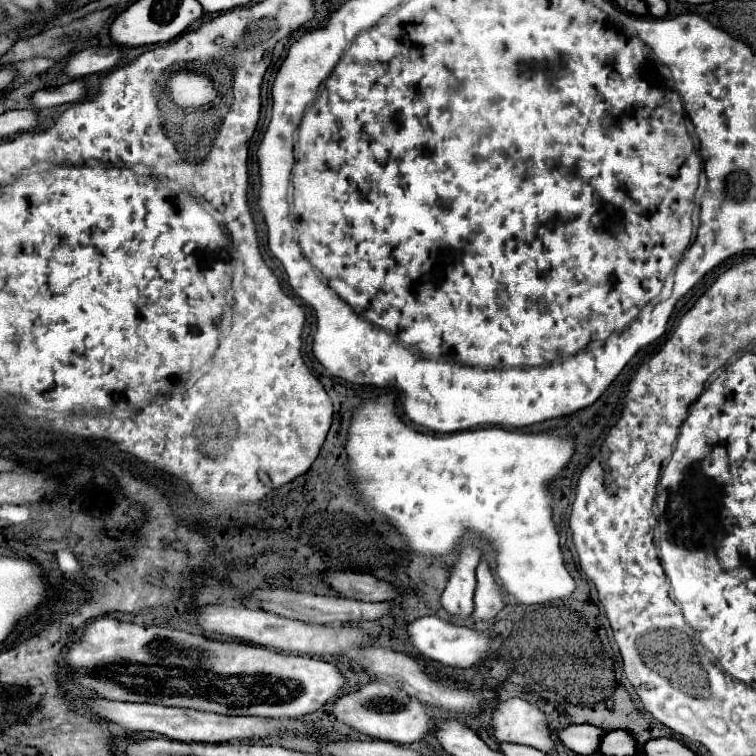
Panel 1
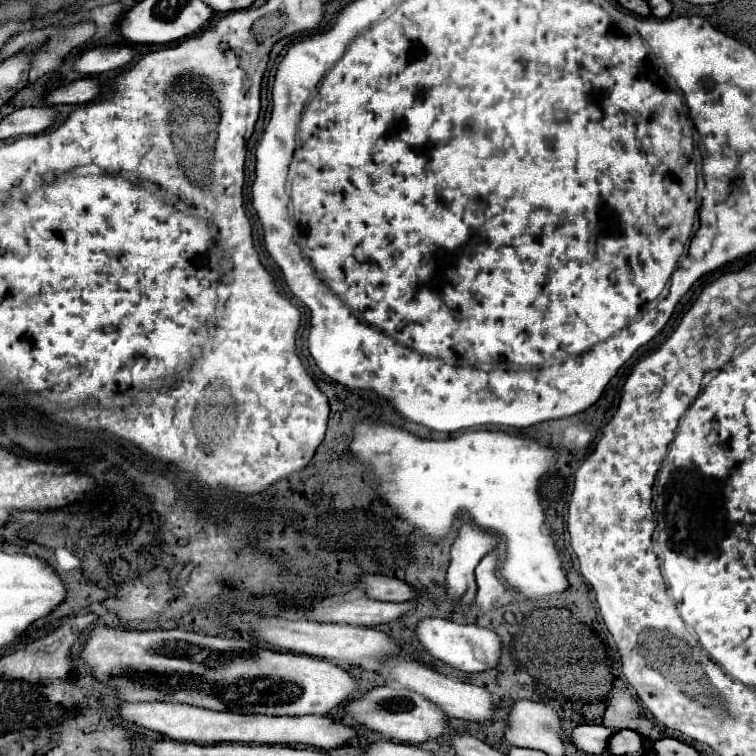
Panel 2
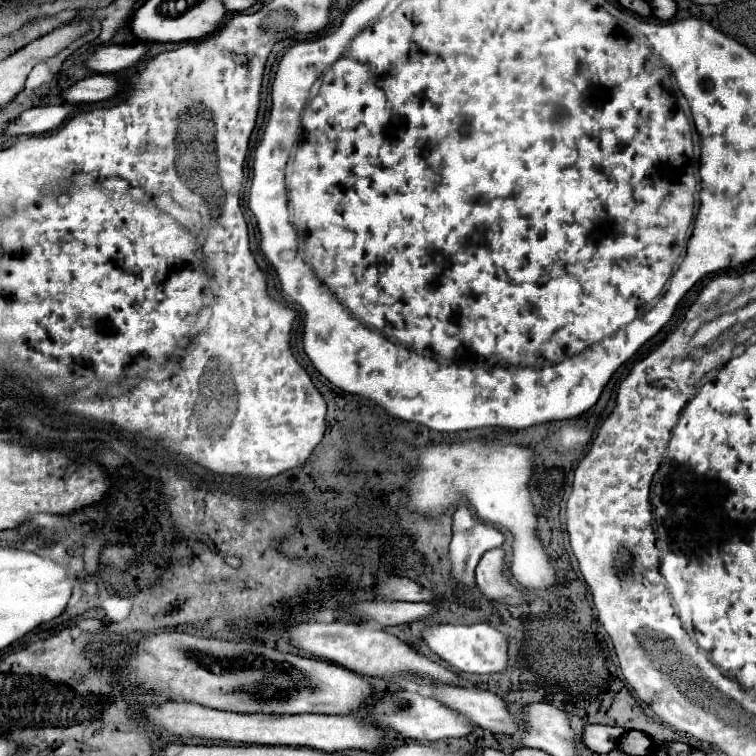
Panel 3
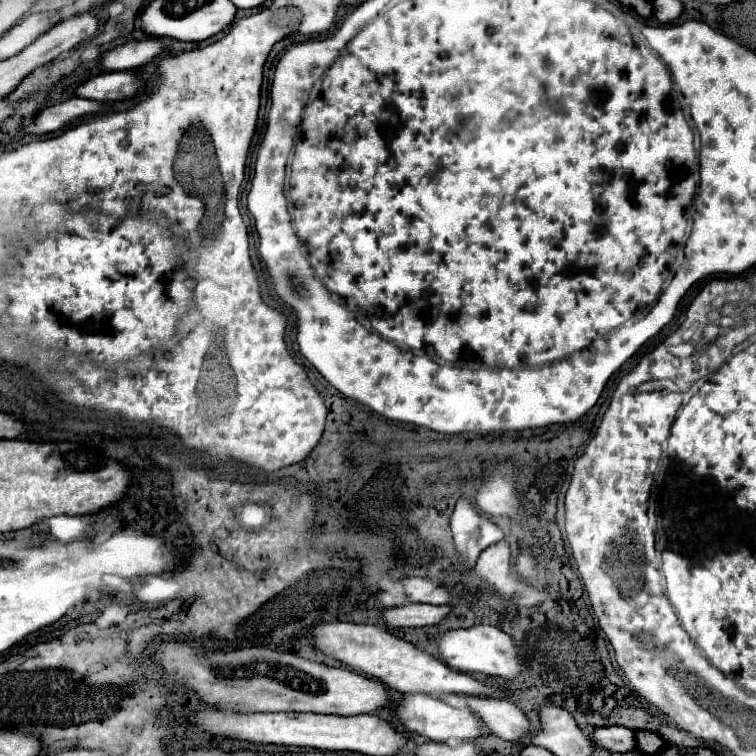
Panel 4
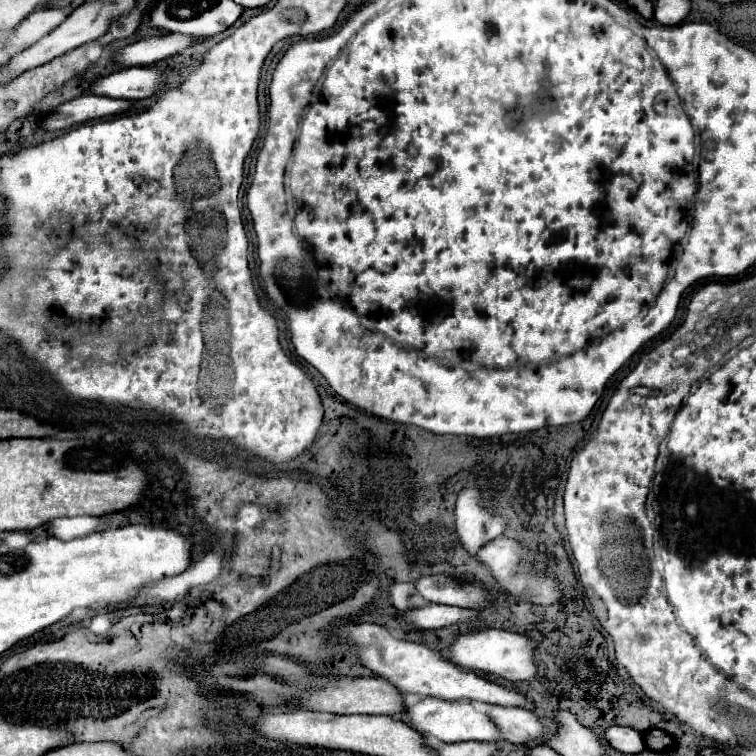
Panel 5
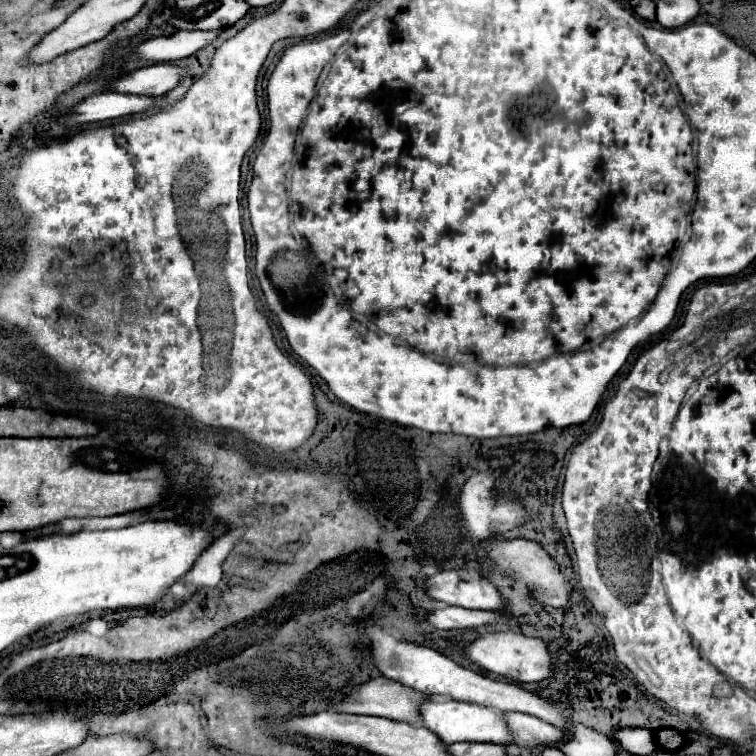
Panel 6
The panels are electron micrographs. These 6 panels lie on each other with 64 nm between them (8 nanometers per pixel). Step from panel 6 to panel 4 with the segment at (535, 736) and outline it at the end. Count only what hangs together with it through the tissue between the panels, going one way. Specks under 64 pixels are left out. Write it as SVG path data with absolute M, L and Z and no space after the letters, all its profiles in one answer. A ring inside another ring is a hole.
M458 694L466 706L482 720L482 724L502 740L520 740L524 732L534 732L534 726L524 716L524 712L508 698L484 698L484 696L464 696Z

